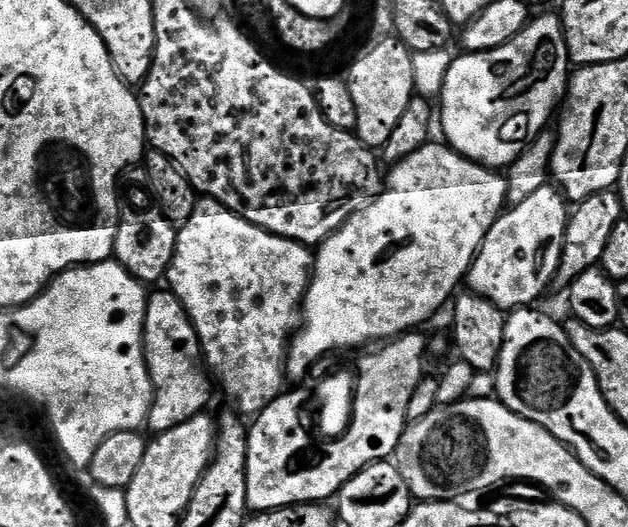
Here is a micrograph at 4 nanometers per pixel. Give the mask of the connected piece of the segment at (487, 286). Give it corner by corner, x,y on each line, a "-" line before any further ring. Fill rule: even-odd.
547,186
536,190
525,202
507,207
497,222
488,230
480,250
474,255
474,261
468,273
469,291
485,297
496,307
503,310
517,310
537,305
537,300
546,292
546,287
555,283
558,267
562,261
566,223
570,221
568,201
557,187

